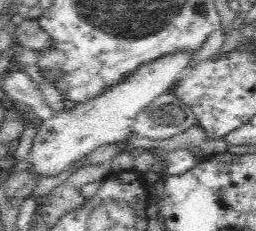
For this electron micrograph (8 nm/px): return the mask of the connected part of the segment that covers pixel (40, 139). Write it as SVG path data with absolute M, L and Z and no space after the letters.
M179 53L147 63L102 95L85 104L77 104L70 110L57 112L51 119L40 122L27 157L31 165L28 171L40 178L55 177L67 172L71 165L91 154L100 145L122 143L130 138L134 119L139 111L143 111L159 95L169 94L171 87L178 85L177 81L189 67L192 56L193 54Z

